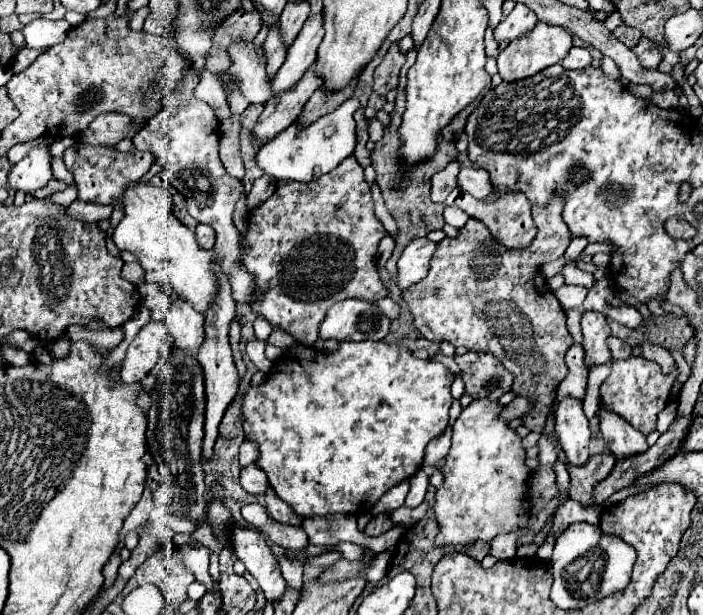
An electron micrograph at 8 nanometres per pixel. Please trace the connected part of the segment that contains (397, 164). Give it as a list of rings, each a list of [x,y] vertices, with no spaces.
[[[412,47],[406,55],[406,63],[400,70],[399,85],[397,87],[398,95],[397,101],[395,101],[394,111],[391,113],[391,127],[385,131],[383,139],[375,145],[375,151],[371,153],[371,159],[373,159],[373,167],[377,171],[377,183],[381,187],[381,193],[383,193],[383,199],[385,199],[385,205],[387,205],[387,211],[393,215],[393,219],[397,221],[399,225],[399,235],[397,235],[397,245],[395,245],[395,251],[393,255],[389,257],[387,261],[387,271],[391,277],[397,275],[397,259],[399,255],[403,253],[403,249],[415,239],[415,237],[425,237],[429,231],[435,231],[435,229],[443,229],[445,221],[443,221],[443,209],[445,205],[443,203],[433,203],[429,199],[429,191],[431,191],[431,177],[445,169],[451,161],[457,159],[457,149],[455,149],[455,143],[453,141],[447,141],[445,137],[443,139],[437,139],[437,151],[425,159],[425,163],[417,163],[417,167],[405,167],[401,165],[401,155],[399,155],[399,149],[401,149],[401,139],[397,139],[397,129],[401,125],[401,115],[403,115],[406,107],[406,97],[404,90],[407,85],[407,73],[410,67],[415,63],[417,52]]]

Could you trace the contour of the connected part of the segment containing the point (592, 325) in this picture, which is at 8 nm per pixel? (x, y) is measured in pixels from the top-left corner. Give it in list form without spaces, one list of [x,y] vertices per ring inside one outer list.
[[[585,313],[581,319],[581,329],[585,347],[585,367],[591,371],[595,365],[609,363],[613,357],[607,345],[607,337],[611,335],[607,317],[603,313]]]

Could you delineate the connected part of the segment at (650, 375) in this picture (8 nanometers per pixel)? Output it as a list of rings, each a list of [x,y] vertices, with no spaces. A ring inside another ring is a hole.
[[[631,357],[627,361],[613,361],[611,375],[601,385],[601,403],[607,411],[615,411],[621,415],[631,427],[649,435],[655,431],[657,413],[665,409],[671,393],[671,385],[675,381],[677,369],[671,375],[663,375],[661,367],[655,361],[647,361],[643,357]]]

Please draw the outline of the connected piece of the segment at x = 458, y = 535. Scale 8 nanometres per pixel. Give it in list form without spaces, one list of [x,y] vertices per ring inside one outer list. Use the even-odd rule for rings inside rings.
[[[479,399],[467,405],[453,425],[453,445],[443,465],[443,485],[435,495],[435,519],[439,533],[435,547],[473,545],[475,541],[491,543],[497,535],[519,531],[527,525],[529,515],[521,511],[525,483],[533,471],[525,465],[521,437],[501,419],[499,401]]]

